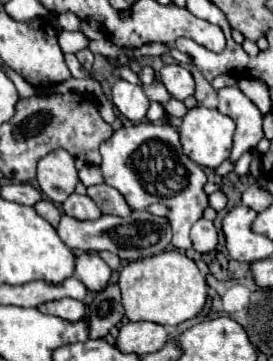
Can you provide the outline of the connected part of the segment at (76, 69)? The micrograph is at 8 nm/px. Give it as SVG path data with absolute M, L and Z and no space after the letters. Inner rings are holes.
M65 54L65 62L67 62L67 66L69 66L69 72L71 72L71 76L73 78L85 78L89 72L87 70L83 70L83 66L79 64L79 60L75 58L75 54Z

